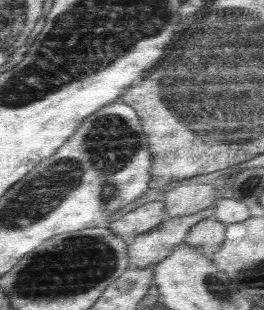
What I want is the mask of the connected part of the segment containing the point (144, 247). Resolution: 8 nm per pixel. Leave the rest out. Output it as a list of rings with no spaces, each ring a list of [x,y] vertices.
[[[213,207],[196,214],[176,216],[161,222],[156,228],[135,235],[127,246],[128,262],[132,269],[148,268],[162,262],[173,247],[185,239],[192,225],[212,217]]]

